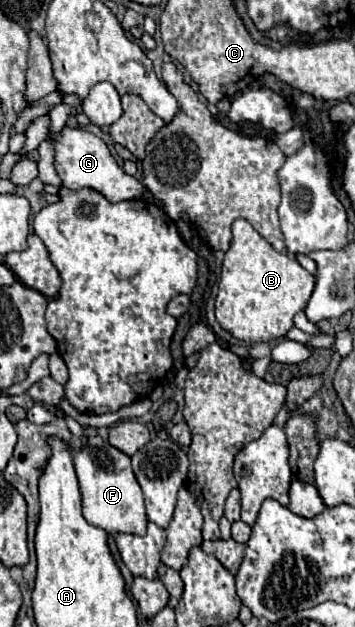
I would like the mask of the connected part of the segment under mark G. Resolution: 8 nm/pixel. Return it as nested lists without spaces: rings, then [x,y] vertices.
[[[63,127],[61,133],[53,139],[51,131],[47,135],[49,141],[53,141],[55,149],[55,171],[63,183],[63,187],[71,191],[79,191],[83,187],[99,191],[109,203],[125,201],[125,199],[137,199],[145,191],[145,185],[139,183],[135,177],[123,173],[123,169],[117,165],[113,155],[109,153],[109,147],[93,133],[81,129],[81,127]]]

